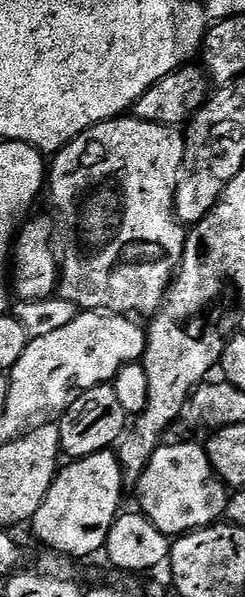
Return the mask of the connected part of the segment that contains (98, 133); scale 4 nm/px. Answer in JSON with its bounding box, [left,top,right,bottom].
[48,114,188,317]

